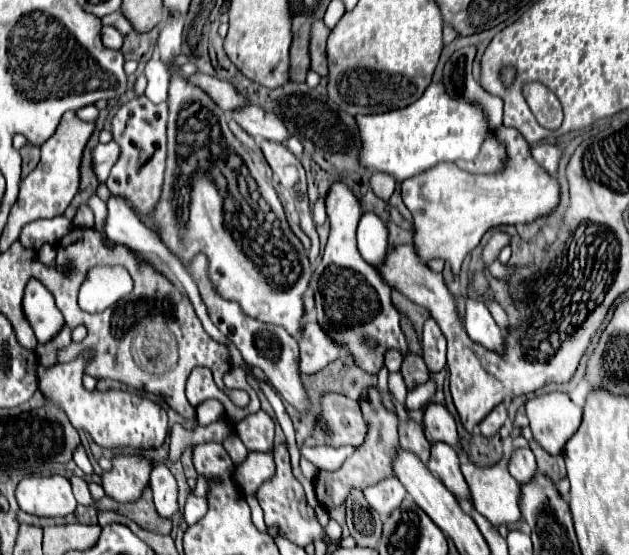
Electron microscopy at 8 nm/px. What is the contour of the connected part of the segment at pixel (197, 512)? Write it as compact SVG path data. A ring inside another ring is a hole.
M187 497L185 509L183 509L183 519L187 525L195 525L203 515L207 513L207 499L205 497Z

